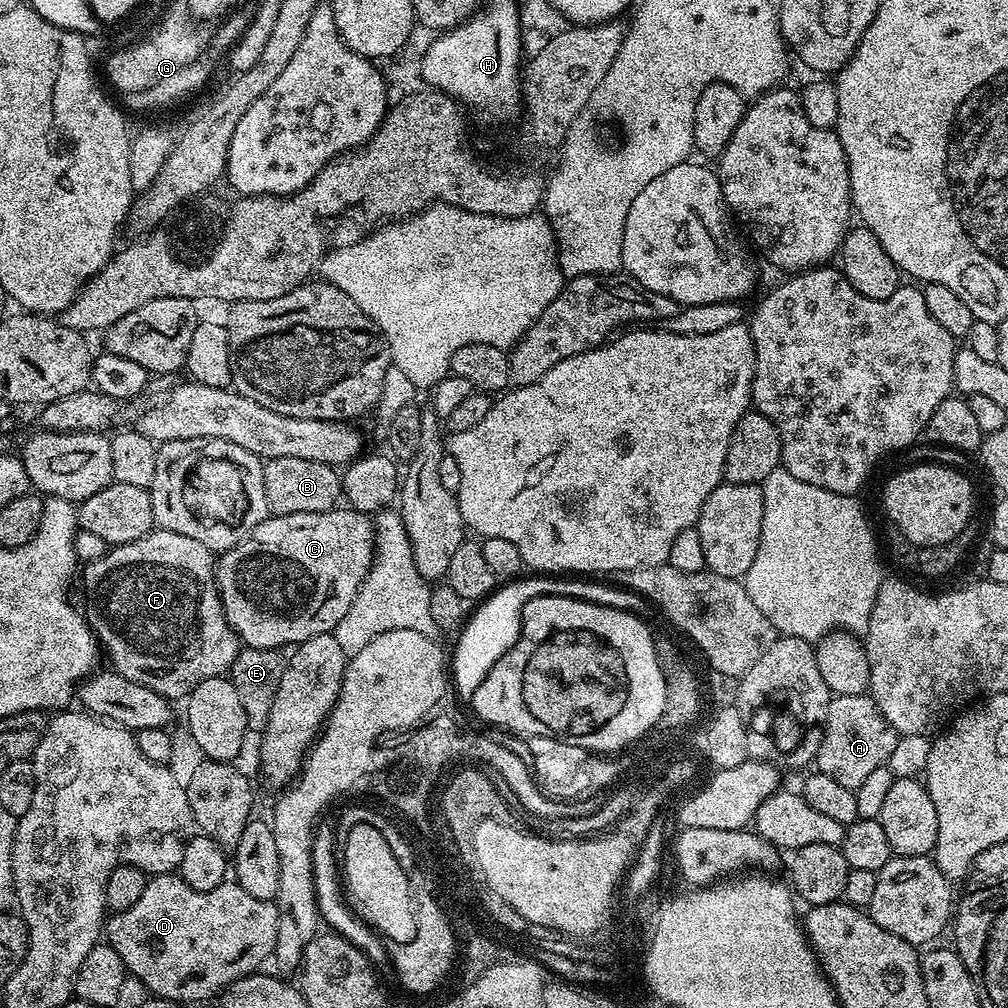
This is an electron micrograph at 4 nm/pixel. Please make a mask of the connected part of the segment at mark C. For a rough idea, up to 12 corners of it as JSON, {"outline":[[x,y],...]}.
{"outline":[[347,506],[269,515],[214,567],[245,648],[335,630],[375,559]]}

